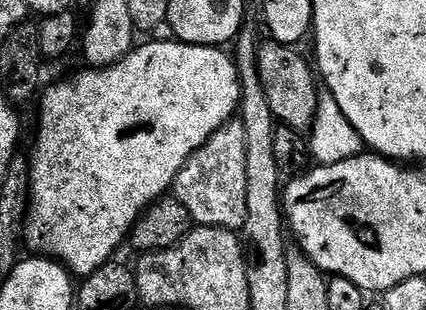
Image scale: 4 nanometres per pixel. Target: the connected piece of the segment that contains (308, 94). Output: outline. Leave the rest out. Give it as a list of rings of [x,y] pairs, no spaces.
[[[261,42],[258,49],[258,77],[262,81],[262,89],[266,89],[266,101],[270,101],[272,116],[277,124],[308,133],[316,120],[322,91],[313,64],[309,60],[307,63],[296,51],[299,50],[295,46],[286,43]]]

